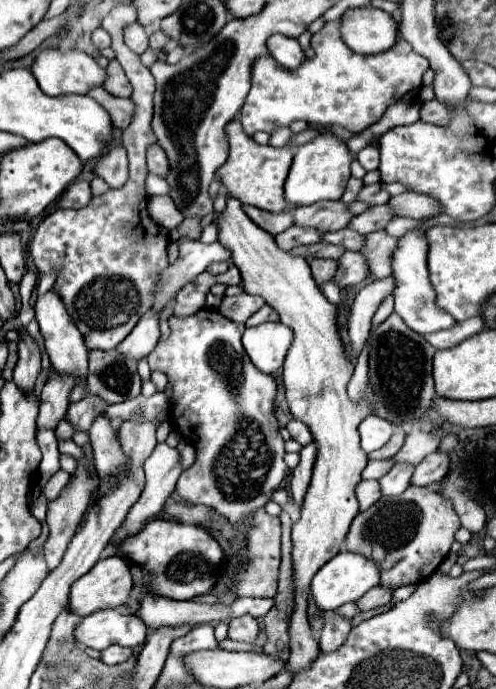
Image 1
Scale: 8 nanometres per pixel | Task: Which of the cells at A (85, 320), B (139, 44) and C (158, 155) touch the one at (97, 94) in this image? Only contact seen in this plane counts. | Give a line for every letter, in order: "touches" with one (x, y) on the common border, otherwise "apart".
A: touches (132, 112)
B: apart
C: apart

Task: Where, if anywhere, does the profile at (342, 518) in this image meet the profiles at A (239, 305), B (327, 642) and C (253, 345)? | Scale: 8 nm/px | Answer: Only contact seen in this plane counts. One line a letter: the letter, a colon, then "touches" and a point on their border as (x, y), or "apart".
A: touches (256, 295)
B: touches (318, 643)
C: touches (292, 340)

